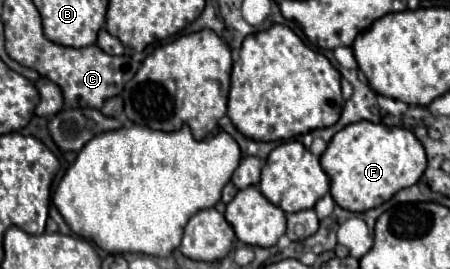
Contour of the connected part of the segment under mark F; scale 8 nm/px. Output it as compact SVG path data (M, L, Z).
M358 121L346 125L332 137L320 157L320 165L330 177L330 193L336 205L362 213L388 201L400 189L416 185L426 171L426 153L410 129Z

